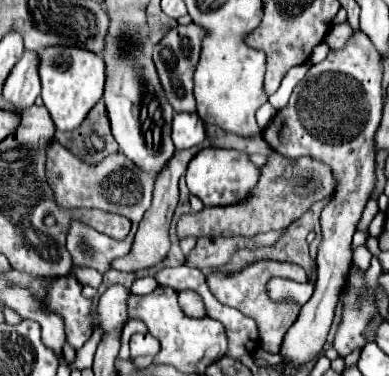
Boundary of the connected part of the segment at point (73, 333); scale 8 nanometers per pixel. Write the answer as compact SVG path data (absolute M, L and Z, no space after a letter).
M65 275L49 283L43 299L43 303L63 319L67 343L75 351L79 351L93 333L93 301L83 297L81 291L83 285L73 275Z

